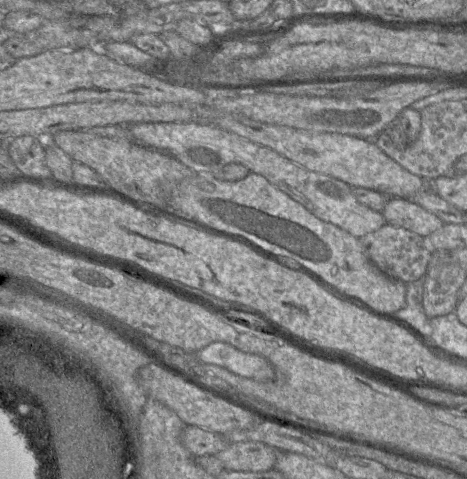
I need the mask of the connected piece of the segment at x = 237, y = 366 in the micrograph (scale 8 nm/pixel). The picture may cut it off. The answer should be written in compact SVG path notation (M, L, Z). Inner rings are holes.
M225 342L211 343L196 355L202 362L221 366L245 378L259 382L271 381L275 378L275 371L266 358L242 352Z

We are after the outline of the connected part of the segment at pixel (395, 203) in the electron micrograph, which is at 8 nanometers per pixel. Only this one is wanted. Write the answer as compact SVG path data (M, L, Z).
M388 198L381 212L387 223L410 230L426 239L444 224L438 216L408 199Z

